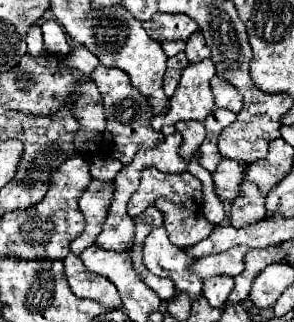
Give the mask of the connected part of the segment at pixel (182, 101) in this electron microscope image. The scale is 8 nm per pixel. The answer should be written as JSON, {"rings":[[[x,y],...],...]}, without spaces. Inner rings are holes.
{"rings":[[[203,59],[199,63],[191,63],[183,69],[179,87],[169,101],[169,113],[165,117],[151,119],[153,127],[175,125],[177,121],[205,121],[205,117],[213,111],[213,95],[209,81],[215,75],[215,65],[211,59]]]}

